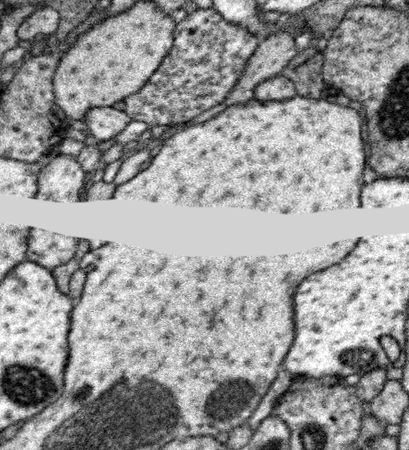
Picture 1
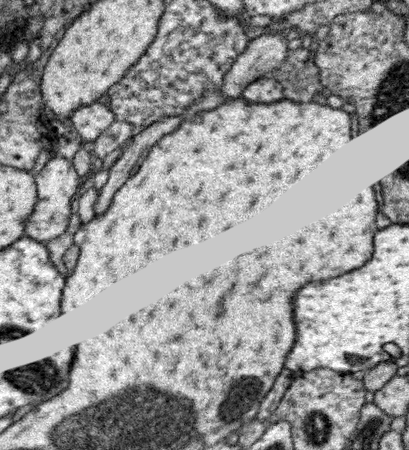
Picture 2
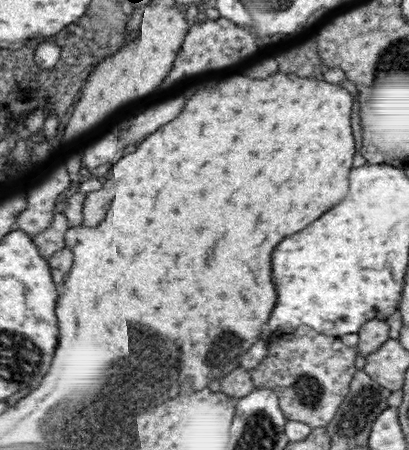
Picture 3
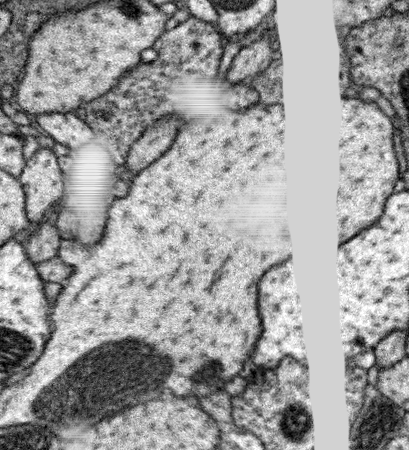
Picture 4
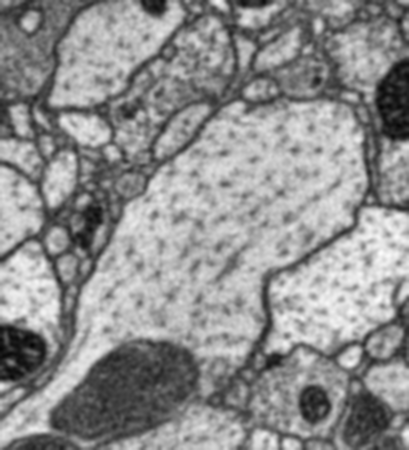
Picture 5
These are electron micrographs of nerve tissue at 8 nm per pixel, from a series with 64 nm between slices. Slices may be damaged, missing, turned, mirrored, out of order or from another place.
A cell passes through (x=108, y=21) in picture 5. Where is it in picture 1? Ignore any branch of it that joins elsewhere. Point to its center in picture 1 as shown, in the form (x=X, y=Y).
(x=112, y=62)

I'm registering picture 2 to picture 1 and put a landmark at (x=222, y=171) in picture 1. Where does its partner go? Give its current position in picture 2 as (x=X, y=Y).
(x=213, y=181)

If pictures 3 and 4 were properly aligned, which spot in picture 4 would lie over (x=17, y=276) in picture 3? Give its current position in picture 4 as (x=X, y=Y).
(x=10, y=287)

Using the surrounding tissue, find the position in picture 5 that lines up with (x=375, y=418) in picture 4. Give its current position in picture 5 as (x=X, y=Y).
(x=363, y=418)

